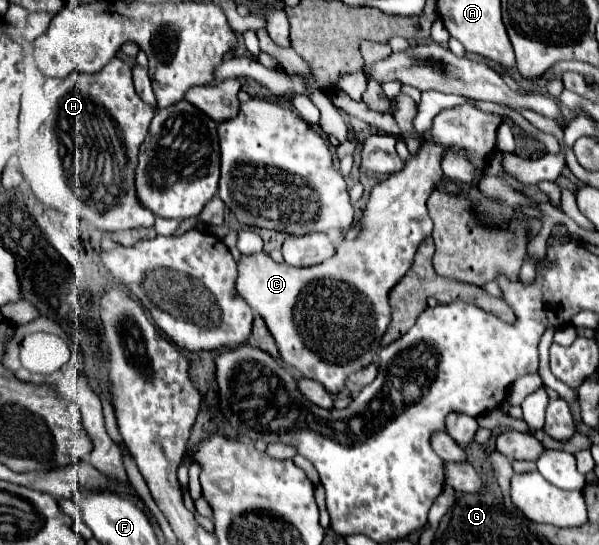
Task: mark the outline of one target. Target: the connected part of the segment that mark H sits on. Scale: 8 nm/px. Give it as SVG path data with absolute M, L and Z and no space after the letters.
M113 58L101 72L95 74L79 74L73 72L67 78L45 78L45 82L41 84L41 94L33 96L31 100L21 100L21 112L19 112L19 170L29 172L29 180L33 186L41 186L41 190L45 192L45 184L53 184L53 182L67 182L69 188L73 190L73 194L77 196L77 200L85 206L85 212L81 212L81 218L89 224L93 224L99 230L105 232L121 232L121 230L129 230L129 228L139 228L139 226L153 226L155 222L155 214L151 210L147 210L139 198L137 198L137 190L135 190L135 168L137 168L137 154L139 154L139 146L147 136L149 130L149 122L155 116L155 112L151 110L151 106L147 106L133 88L133 78L131 78L131 62L123 60L123 58Z

